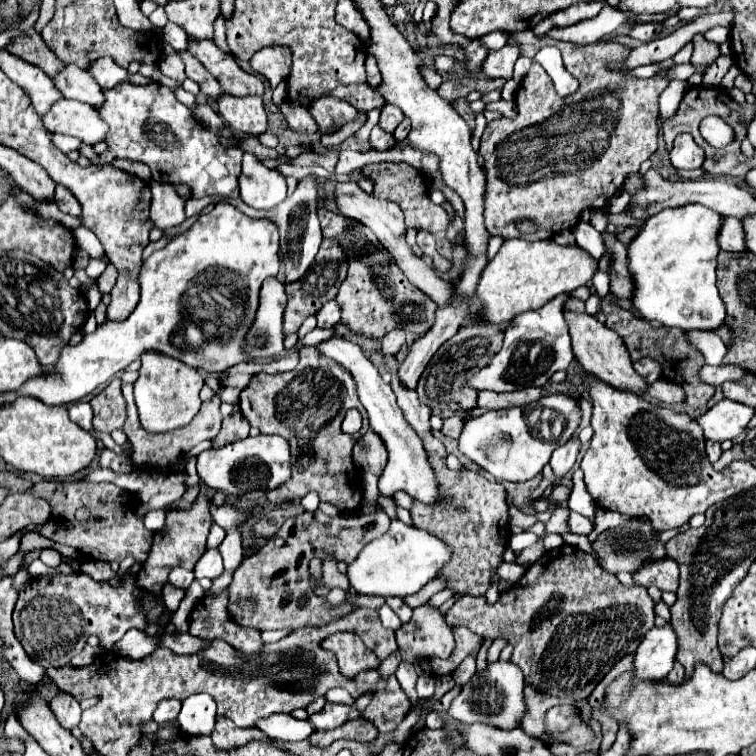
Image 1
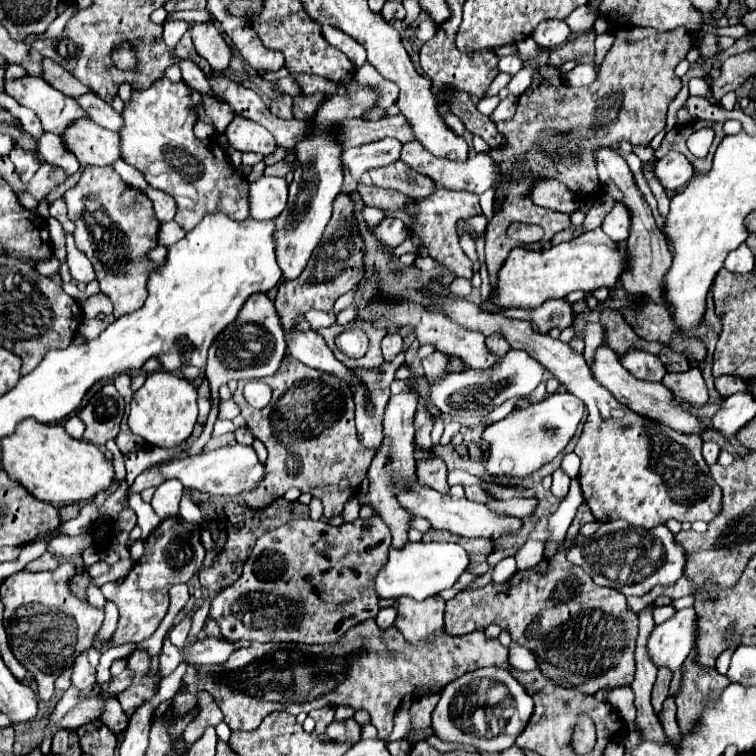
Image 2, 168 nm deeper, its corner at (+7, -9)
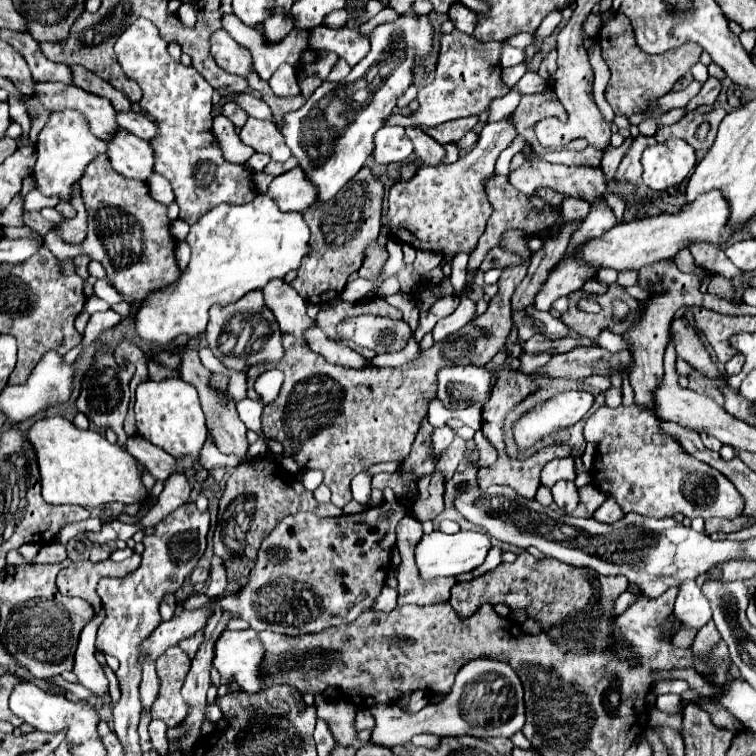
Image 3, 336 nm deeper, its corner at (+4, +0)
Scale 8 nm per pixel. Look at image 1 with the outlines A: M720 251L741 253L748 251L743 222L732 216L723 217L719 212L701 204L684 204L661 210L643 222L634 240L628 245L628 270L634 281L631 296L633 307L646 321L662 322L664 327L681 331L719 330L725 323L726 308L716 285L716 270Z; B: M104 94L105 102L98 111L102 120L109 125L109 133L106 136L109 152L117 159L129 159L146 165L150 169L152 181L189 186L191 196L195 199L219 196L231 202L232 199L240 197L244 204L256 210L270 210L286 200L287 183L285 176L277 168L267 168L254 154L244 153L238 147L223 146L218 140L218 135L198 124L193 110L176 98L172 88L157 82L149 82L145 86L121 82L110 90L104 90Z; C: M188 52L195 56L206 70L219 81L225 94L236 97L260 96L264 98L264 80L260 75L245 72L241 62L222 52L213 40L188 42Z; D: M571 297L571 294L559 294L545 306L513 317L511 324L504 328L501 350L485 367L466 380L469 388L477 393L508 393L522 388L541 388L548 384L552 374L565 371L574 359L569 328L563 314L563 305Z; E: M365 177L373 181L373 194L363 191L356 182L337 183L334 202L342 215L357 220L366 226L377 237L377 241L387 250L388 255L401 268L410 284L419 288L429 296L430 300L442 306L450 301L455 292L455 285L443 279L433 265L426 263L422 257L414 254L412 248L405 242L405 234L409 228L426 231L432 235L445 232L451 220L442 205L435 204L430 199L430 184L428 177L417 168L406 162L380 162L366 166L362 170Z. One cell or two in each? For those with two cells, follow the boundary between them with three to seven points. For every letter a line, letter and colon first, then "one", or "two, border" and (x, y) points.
A: two, border (724, 217), (721, 220), (717, 233), (717, 242), (722, 250)
B: two, border (244, 153), (241, 156), (241, 170), (237, 179), (240, 196)
C: one
D: one
E: two, border (371, 194), (395, 203), (404, 215), (404, 222), (408, 226)

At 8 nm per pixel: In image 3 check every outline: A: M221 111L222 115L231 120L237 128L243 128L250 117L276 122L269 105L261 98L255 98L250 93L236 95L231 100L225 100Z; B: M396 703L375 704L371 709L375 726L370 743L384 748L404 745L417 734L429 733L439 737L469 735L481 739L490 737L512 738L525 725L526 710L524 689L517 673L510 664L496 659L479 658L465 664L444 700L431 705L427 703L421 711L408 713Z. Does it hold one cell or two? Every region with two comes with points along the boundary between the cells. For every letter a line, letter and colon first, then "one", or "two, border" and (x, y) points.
A: two, border (231, 100), (241, 107), (250, 116)
B: one

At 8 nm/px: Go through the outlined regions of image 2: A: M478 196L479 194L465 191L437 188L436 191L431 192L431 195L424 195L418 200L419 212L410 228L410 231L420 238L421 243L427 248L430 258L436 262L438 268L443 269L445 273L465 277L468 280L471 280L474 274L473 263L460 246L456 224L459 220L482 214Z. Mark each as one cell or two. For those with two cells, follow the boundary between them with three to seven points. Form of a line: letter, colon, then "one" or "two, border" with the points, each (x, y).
A: one

